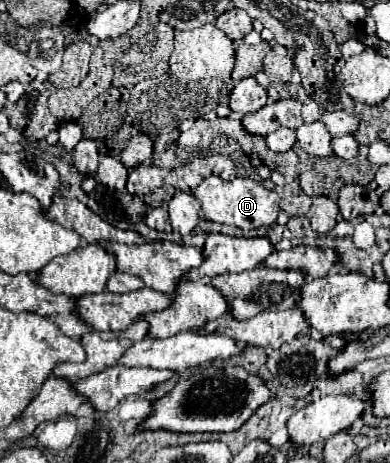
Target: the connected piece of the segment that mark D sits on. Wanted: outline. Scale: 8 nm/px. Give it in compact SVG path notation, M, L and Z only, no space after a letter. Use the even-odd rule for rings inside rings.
M218 175L206 177L194 191L194 197L200 201L200 217L216 223L236 225L240 229L256 229L262 225L270 225L276 221L278 213L278 193L266 189L262 183L250 177L236 177L232 181L224 181Z

